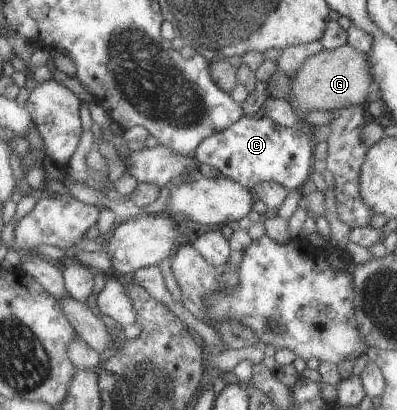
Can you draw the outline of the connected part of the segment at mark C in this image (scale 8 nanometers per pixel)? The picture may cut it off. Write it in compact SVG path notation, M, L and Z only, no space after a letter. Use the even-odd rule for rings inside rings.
M243 115L233 126L207 137L195 152L198 162L205 162L221 172L221 175L240 182L253 190L254 186L265 181L273 181L286 189L300 188L309 179L309 168L315 158L311 152L311 140L301 130L280 126L267 116Z

